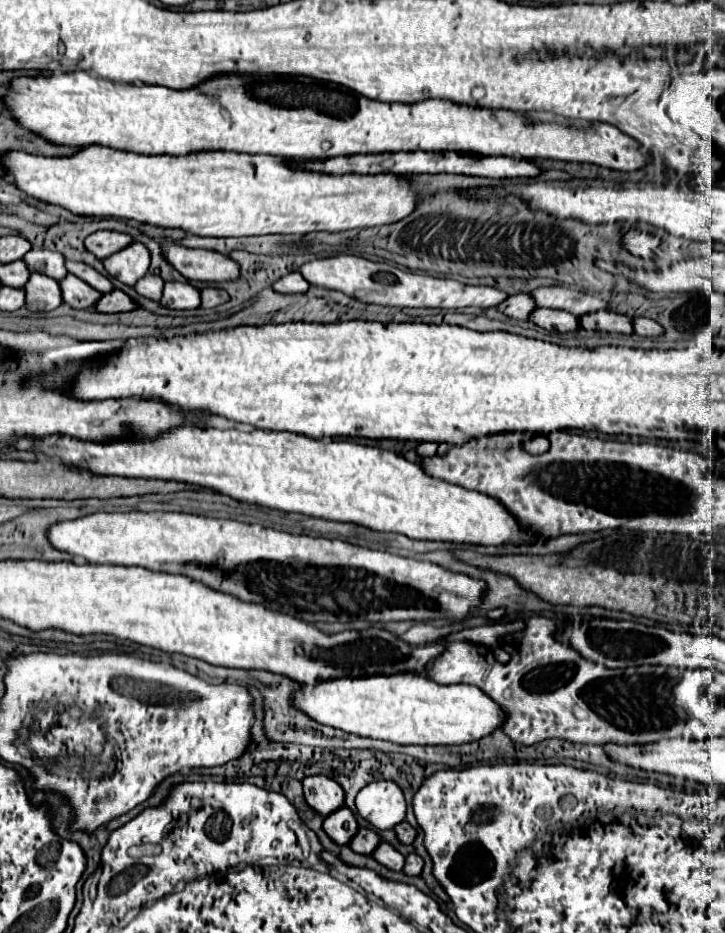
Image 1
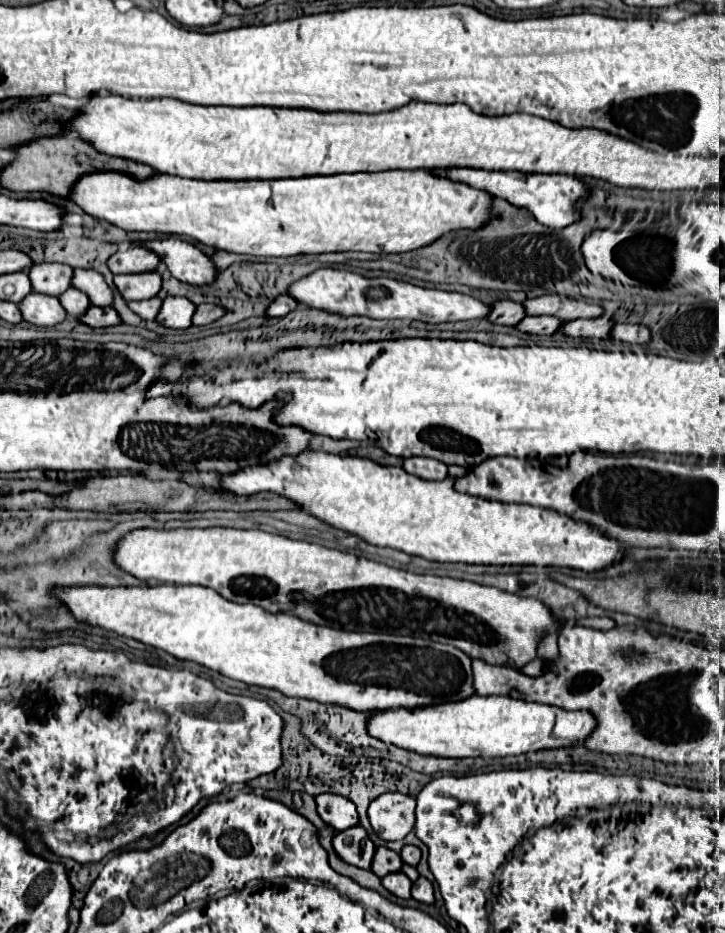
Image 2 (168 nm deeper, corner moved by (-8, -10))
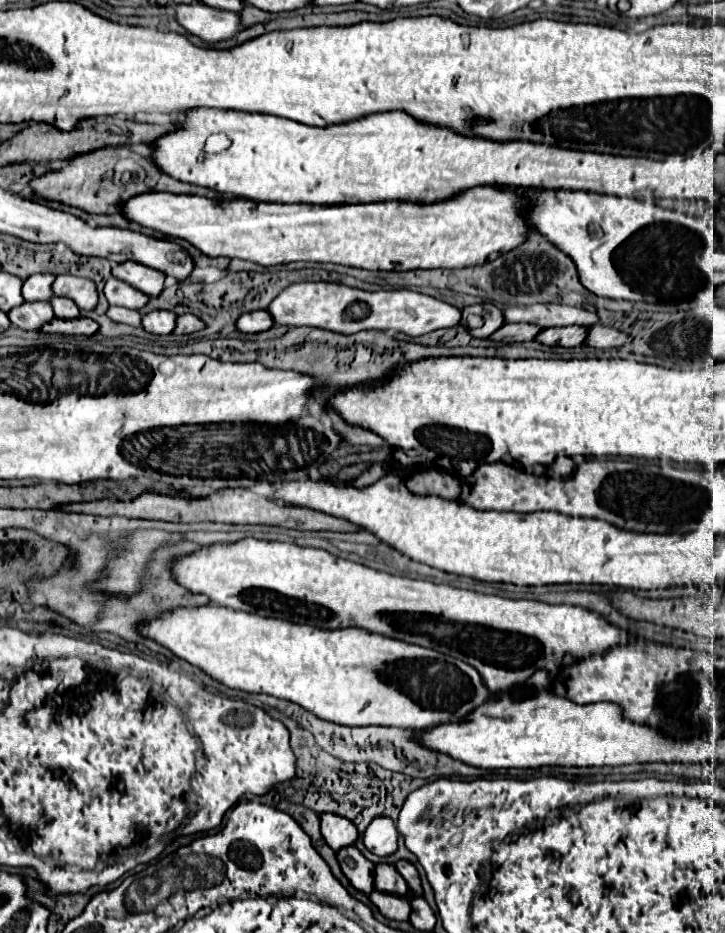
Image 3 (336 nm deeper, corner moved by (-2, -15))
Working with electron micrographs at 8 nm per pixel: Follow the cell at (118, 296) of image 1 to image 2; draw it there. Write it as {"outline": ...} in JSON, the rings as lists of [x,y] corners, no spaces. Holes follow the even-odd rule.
{"outline":[[[90,307],[82,317],[78,317],[80,323],[88,325],[88,327],[110,327],[110,325],[118,325],[120,317],[112,307]]]}

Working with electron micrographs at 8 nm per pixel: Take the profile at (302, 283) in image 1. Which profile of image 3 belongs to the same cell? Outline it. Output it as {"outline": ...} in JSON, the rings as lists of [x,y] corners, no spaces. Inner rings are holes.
{"outline":[[[256,310],[256,312],[250,312],[250,314],[244,314],[238,318],[236,322],[236,328],[240,332],[262,332],[262,330],[268,330],[274,326],[274,320],[270,316],[268,310]]]}

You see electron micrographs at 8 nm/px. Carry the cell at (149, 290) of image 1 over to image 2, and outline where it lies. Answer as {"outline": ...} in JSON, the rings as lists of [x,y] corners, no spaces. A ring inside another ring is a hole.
{"outline":[[[152,297],[150,301],[130,301],[128,307],[142,319],[154,319],[158,315],[158,307],[162,305],[162,299]]]}

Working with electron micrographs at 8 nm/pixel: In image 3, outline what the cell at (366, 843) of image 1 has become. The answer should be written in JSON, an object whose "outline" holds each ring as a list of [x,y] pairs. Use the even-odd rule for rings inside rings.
{"outline":[[[378,864],[374,870],[374,888],[382,892],[392,892],[398,896],[406,896],[408,884],[392,864]]]}

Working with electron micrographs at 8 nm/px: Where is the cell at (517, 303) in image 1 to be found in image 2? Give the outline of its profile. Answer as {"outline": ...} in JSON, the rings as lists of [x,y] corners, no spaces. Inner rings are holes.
{"outline":[[[502,299],[492,303],[490,313],[488,313],[488,321],[496,323],[496,325],[518,325],[522,319],[526,317],[524,307],[520,303],[514,303],[510,299]]]}

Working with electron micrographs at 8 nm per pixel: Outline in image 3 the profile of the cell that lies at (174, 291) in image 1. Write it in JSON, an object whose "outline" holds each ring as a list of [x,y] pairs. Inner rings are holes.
{"outline":[[[154,310],[142,318],[142,326],[152,334],[172,334],[176,328],[176,314],[170,310]]]}

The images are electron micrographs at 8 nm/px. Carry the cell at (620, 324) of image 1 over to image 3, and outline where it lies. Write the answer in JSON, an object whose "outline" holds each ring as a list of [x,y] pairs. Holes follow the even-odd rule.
{"outline":[[[564,326],[564,328],[546,328],[542,330],[536,340],[548,346],[564,346],[564,348],[574,348],[584,344],[588,336],[588,328],[580,328],[580,326]]]}

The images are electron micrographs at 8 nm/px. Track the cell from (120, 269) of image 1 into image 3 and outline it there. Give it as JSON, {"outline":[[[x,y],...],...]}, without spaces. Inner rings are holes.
{"outline":[[[114,278],[106,282],[104,294],[108,298],[108,304],[122,306],[122,308],[134,308],[134,310],[140,310],[150,300],[150,296],[144,296],[144,292],[136,292],[136,288],[132,288],[130,284],[122,280],[114,280]]]}

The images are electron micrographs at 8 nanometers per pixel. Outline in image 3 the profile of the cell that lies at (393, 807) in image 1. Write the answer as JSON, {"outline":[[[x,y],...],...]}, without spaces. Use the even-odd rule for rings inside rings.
{"outline":[[[376,816],[364,832],[364,846],[378,856],[388,856],[396,852],[396,842],[398,830],[394,826],[394,820],[388,816]]]}

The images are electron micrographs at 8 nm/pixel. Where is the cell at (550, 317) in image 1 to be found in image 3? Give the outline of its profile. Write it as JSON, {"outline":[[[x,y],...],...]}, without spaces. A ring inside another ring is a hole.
{"outline":[[[504,324],[502,328],[496,330],[496,334],[492,336],[492,340],[500,340],[500,342],[530,342],[538,336],[540,328],[536,328],[534,324]]]}

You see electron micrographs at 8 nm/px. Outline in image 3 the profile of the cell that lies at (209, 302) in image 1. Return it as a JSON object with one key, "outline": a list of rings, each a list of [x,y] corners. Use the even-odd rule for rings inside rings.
{"outline":[[[182,314],[182,316],[178,316],[174,334],[192,334],[192,332],[198,332],[202,328],[204,328],[204,322],[198,316],[194,316],[194,314]]]}

